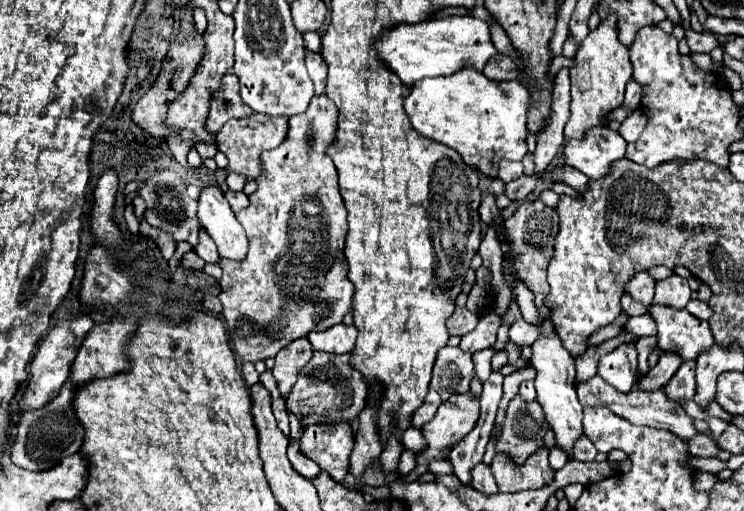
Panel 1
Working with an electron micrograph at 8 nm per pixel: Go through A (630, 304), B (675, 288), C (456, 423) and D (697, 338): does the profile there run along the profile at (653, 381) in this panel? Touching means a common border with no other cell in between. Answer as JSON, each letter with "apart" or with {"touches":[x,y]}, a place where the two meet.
{"A":"apart","B":"apart","C":"apart","D":{"touches":[673,353]}}

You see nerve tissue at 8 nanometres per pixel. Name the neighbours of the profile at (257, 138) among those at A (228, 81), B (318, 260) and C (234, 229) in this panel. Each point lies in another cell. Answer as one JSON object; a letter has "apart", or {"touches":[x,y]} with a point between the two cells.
{"A":{"touches":[233,118]},"B":{"touches":[272,148]},"C":"apart"}

